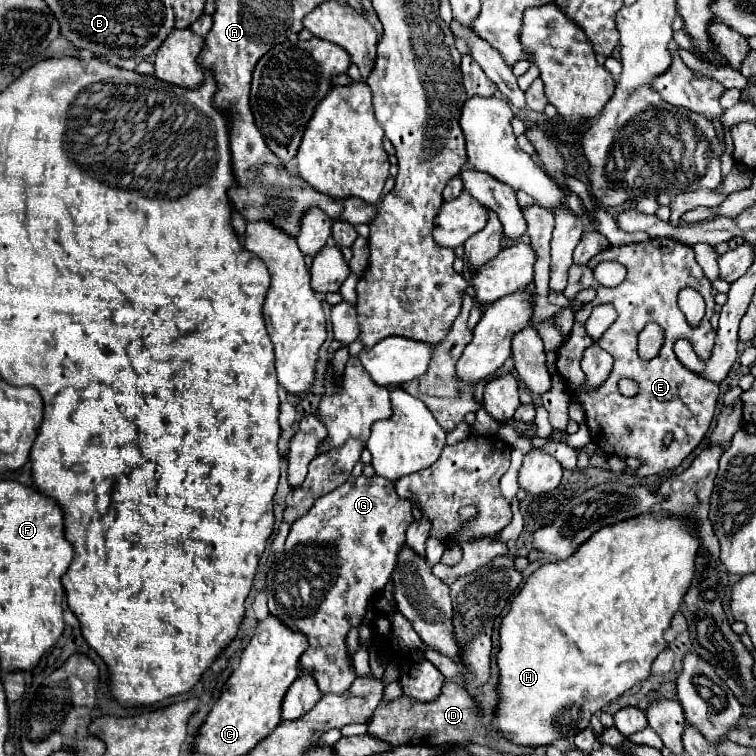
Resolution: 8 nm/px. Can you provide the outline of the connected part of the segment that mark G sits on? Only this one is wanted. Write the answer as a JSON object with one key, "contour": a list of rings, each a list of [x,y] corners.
{"contour":[[[379,475],[351,477],[329,495],[319,497],[313,507],[291,525],[283,553],[275,557],[267,573],[267,601],[269,613],[275,615],[287,629],[299,631],[307,637],[309,647],[301,655],[299,669],[313,675],[321,693],[345,693],[355,681],[355,667],[349,661],[349,649],[345,645],[347,633],[359,627],[367,613],[367,603],[373,593],[381,591],[395,569],[397,555],[405,545],[405,531],[413,521],[411,501],[399,499],[395,485]]]}

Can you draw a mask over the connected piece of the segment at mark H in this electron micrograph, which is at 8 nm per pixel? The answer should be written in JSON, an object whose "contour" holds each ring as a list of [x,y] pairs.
{"contour":[[[639,515],[637,519],[627,519],[615,525],[607,525],[601,531],[597,531],[587,543],[583,543],[575,555],[563,561],[553,561],[541,565],[537,571],[531,573],[531,577],[525,581],[519,595],[513,599],[507,615],[501,621],[499,629],[499,653],[497,653],[497,667],[499,667],[499,683],[497,683],[497,707],[493,717],[493,729],[501,733],[505,739],[517,745],[525,747],[539,747],[539,745],[551,745],[553,741],[561,737],[573,737],[579,731],[583,731],[589,725],[589,719],[603,711],[611,701],[619,699],[625,691],[633,689],[639,681],[645,681],[651,675],[651,663],[653,659],[667,647],[663,633],[669,627],[671,617],[683,603],[683,595],[687,587],[691,585],[693,577],[693,561],[695,553],[699,549],[699,537],[695,535],[695,529],[687,525],[683,519],[665,517],[655,519],[653,515]]]}

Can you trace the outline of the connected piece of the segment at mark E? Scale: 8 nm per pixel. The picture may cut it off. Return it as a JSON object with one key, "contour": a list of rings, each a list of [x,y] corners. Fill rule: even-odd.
{"contour":[[[663,237],[663,239],[649,239],[645,243],[631,243],[631,245],[619,245],[619,247],[611,245],[601,253],[597,253],[587,265],[571,265],[569,285],[563,291],[563,295],[569,301],[573,301],[575,295],[587,287],[597,289],[597,297],[591,303],[587,303],[579,313],[575,313],[573,331],[557,351],[557,371],[567,381],[571,397],[575,401],[577,399],[583,401],[587,425],[591,427],[595,443],[605,453],[643,459],[643,465],[641,465],[643,477],[675,469],[707,435],[715,415],[717,397],[719,397],[719,385],[695,375],[689,369],[683,369],[673,351],[673,343],[677,339],[687,339],[691,345],[699,345],[701,359],[711,357],[713,327],[709,319],[715,307],[713,295],[711,295],[711,283],[703,275],[703,269],[697,265],[693,249],[689,245]],[[601,261],[617,261],[625,265],[627,267],[625,281],[617,287],[599,285],[593,277],[593,267],[597,267],[597,263]],[[683,287],[693,287],[695,291],[699,291],[707,305],[705,319],[695,329],[687,325],[685,315],[677,307],[677,293]],[[601,303],[613,303],[619,313],[617,321],[597,341],[601,349],[613,355],[615,365],[611,375],[599,389],[589,393],[579,393],[577,389],[579,385],[583,385],[583,371],[579,367],[579,361],[583,357],[583,351],[589,347],[589,343],[593,343],[585,331],[585,321],[591,315],[591,309]],[[649,321],[657,321],[665,329],[665,343],[661,353],[655,359],[643,361],[637,355],[637,335]],[[621,377],[629,377],[639,383],[639,393],[635,397],[623,397],[619,393],[617,381]],[[669,431],[675,435],[675,439],[669,447],[663,447],[663,437]]]}

